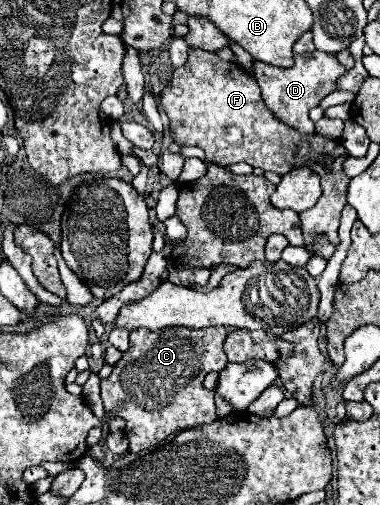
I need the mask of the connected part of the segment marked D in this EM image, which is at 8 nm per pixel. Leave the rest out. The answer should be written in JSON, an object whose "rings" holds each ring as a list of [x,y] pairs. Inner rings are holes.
{"rings":[[[314,50],[312,54],[296,54],[296,62],[290,68],[278,68],[278,66],[268,66],[264,62],[254,60],[254,78],[258,80],[262,88],[262,98],[266,106],[272,110],[272,114],[282,120],[284,124],[300,130],[300,134],[312,134],[314,132],[314,122],[308,118],[308,110],[318,106],[318,102],[334,92],[334,84],[338,76],[346,72],[344,66],[332,56]]]}

